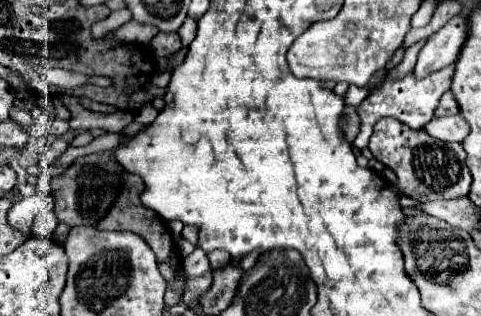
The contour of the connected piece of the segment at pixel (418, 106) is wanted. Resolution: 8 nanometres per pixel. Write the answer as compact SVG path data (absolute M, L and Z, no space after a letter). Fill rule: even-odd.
M449 65L447 69L441 69L437 73L431 73L427 75L425 79L415 79L413 73L407 75L405 79L399 79L399 81L385 81L377 91L373 91L359 107L357 107L357 113L361 117L361 131L355 139L355 147L357 149L363 149L367 147L367 141L373 133L373 125L383 119L383 117L393 117L401 123L405 123L409 129L421 129L427 121L433 119L433 111L439 103L439 97L449 89L451 85L451 73L453 73L453 65Z

